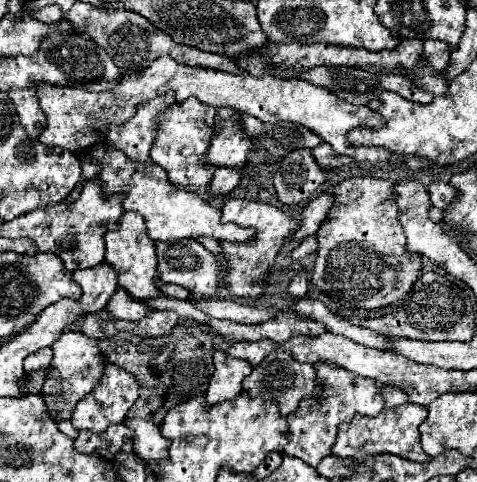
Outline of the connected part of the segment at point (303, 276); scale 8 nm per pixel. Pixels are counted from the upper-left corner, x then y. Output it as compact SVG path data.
M307 272L297 274L297 276L291 280L289 288L287 288L289 296L293 296L293 298L303 298L303 296L307 294L307 284L309 284L309 276L307 276Z

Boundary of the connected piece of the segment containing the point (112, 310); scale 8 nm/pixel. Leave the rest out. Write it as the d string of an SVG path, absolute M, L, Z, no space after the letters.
M119 286L113 292L113 296L109 298L105 312L107 312L109 320L141 320L141 318L153 314L155 310L149 304L135 300L127 290L123 290Z

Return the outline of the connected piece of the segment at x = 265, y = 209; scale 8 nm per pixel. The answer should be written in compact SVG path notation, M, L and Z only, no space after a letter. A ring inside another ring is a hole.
M229 200L223 206L223 216L221 222L235 222L239 226L253 226L257 230L257 240L255 246L225 246L225 256L229 260L229 272L227 272L227 288L233 296L249 296L257 298L263 294L263 284L257 284L265 280L267 272L271 270L275 262L275 254L283 246L285 238L295 234L299 228L299 222L293 220L287 212L281 208L275 208L267 202L253 202L253 200Z

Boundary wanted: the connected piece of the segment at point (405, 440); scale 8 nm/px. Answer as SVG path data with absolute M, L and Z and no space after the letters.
M421 404L383 408L383 412L375 418L355 414L355 418L351 422L339 424L337 442L333 444L333 456L339 460L349 460L351 464L353 462L361 464L379 454L397 454L397 456L413 460L413 462L429 462L431 456L427 456L427 452L423 452L421 432L419 432L419 426L425 422L425 418L427 418L427 406L421 406Z

